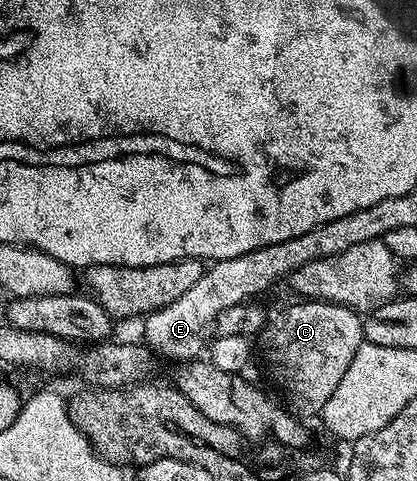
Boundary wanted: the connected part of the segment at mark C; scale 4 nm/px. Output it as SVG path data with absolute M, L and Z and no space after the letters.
M301 299L296 303L266 324L259 342L270 371L289 396L288 408L298 418L316 418L323 411L323 403L339 387L347 367L351 367L355 351L365 341L365 322L357 310L329 299Z

